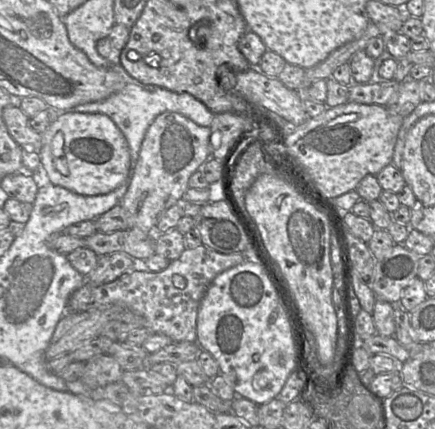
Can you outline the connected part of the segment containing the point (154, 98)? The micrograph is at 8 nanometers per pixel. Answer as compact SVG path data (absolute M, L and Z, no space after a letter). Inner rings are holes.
M129 82L121 90L113 93L106 99L80 104L68 111L99 113L108 116L127 141L132 170L138 159L145 133L158 115L163 112L179 113L202 127L210 127L214 117L210 109L187 92L176 93L154 85L143 85L140 82Z

